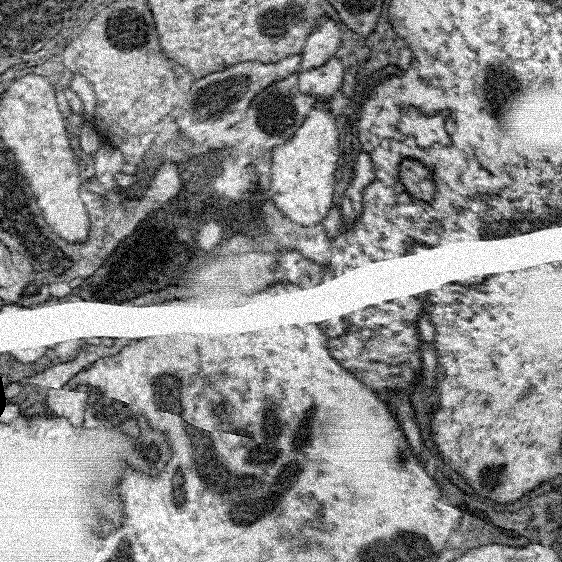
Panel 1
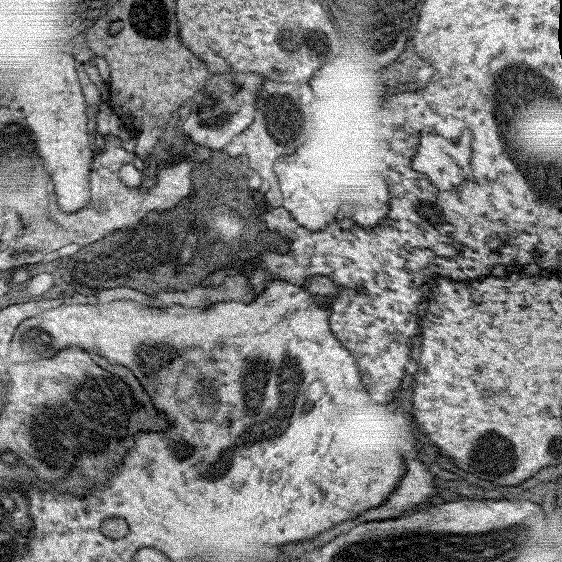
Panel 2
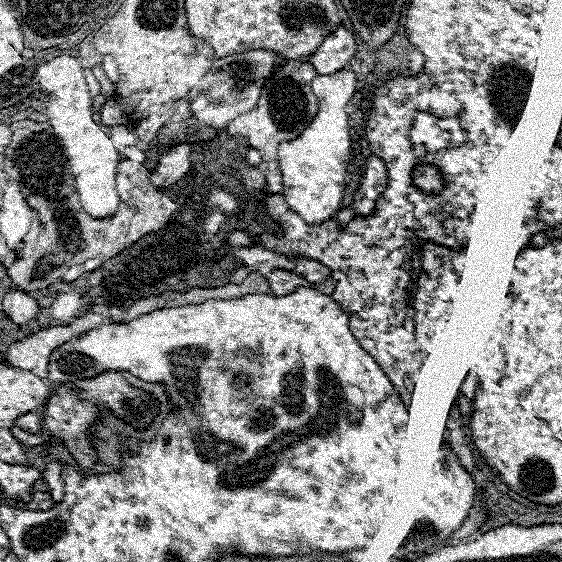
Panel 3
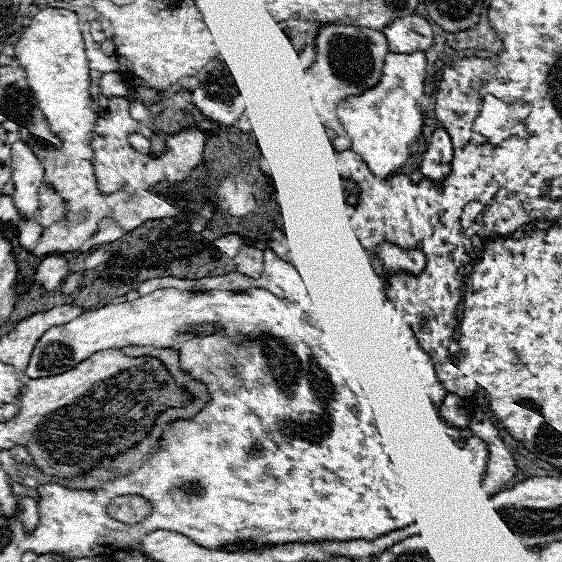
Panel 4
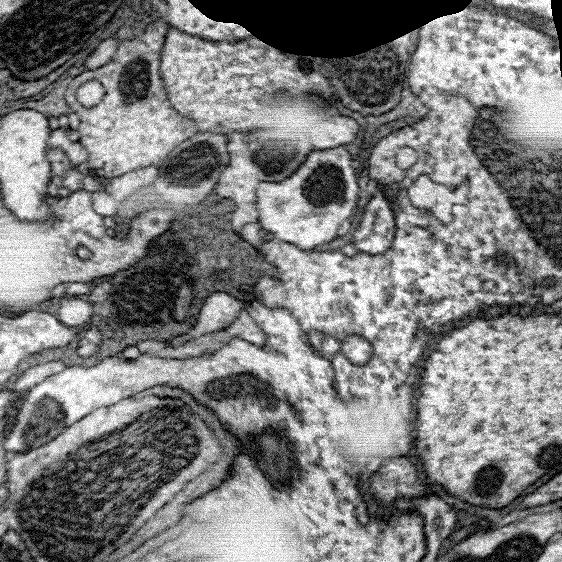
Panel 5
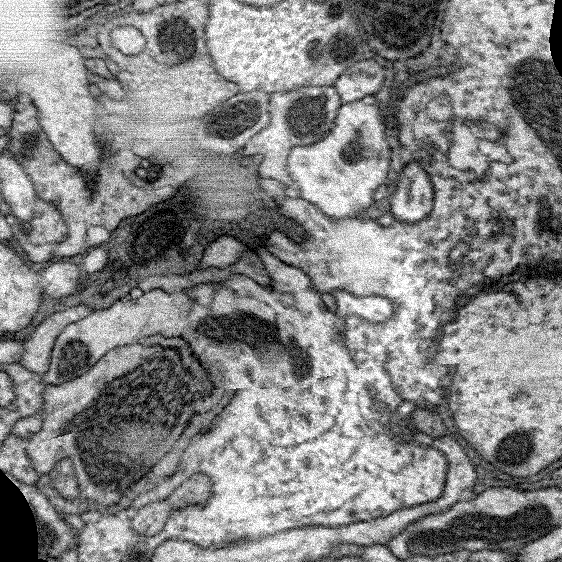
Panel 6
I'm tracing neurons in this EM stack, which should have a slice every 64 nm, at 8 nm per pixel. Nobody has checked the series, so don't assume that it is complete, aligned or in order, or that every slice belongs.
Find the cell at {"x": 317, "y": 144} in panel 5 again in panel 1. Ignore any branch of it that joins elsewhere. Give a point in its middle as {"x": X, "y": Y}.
{"x": 322, "y": 44}

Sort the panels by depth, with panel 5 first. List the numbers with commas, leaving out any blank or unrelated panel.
5, 6, 4, 2, 3, 1

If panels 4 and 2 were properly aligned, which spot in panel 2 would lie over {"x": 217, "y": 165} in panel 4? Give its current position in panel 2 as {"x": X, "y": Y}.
{"x": 203, "y": 193}

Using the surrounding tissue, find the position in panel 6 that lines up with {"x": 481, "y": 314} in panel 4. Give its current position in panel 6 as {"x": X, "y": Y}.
{"x": 456, "y": 356}

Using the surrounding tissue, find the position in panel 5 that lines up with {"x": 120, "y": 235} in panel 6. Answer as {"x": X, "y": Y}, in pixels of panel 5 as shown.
{"x": 99, "y": 293}

